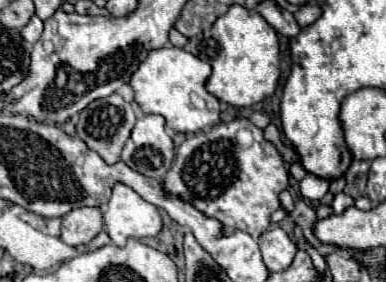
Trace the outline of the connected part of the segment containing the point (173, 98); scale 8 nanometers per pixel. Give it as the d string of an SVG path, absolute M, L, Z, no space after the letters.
M164 46L148 52L148 58L132 74L130 86L134 90L134 102L142 108L144 114L160 114L164 116L166 126L174 132L194 134L218 122L220 104L204 88L208 76L210 66L206 62L192 56L184 48Z

